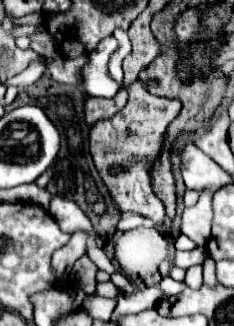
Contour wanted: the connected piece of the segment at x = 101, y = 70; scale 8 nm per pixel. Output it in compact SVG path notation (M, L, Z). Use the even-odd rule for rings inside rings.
M106 37L98 43L98 47L90 53L90 61L82 71L82 89L92 97L114 97L120 89L108 75L108 57L118 49L118 41L114 37Z

